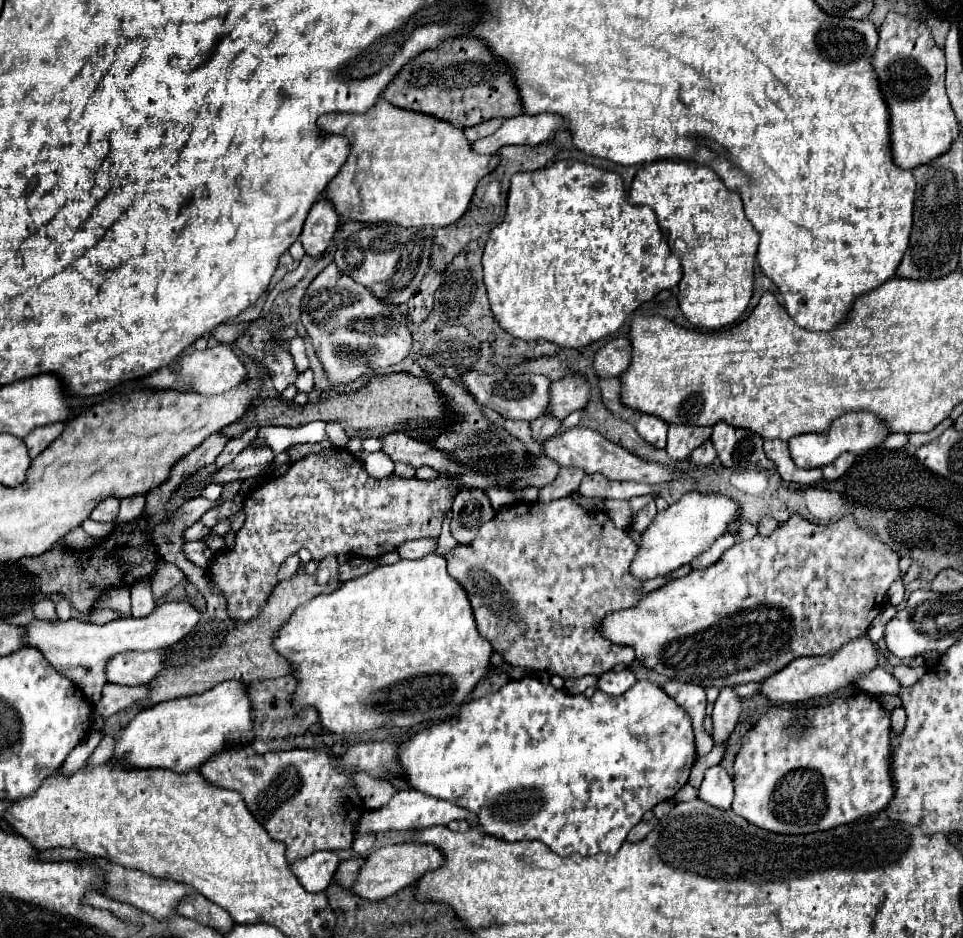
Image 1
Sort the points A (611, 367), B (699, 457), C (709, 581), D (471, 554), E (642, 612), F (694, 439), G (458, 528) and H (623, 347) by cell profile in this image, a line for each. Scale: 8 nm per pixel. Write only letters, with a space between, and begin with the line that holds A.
A H
B
C E
D
F
G

